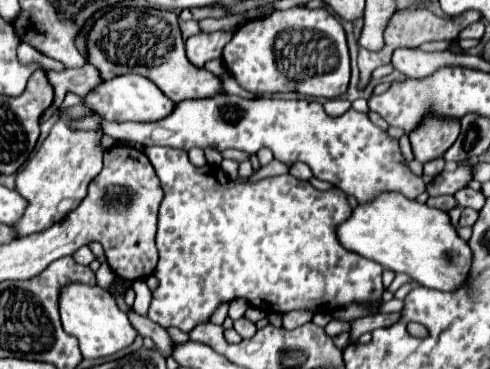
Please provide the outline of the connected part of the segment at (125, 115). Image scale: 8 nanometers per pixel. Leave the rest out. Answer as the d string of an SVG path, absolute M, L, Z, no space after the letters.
M120 75L110 81L102 81L98 87L94 87L86 95L84 103L94 113L100 113L104 119L116 121L116 123L158 121L160 117L166 117L174 109L174 103L168 101L168 97L164 97L164 93L160 93L160 89L156 89L156 85L152 85L152 81L148 81L146 77L140 77L140 75Z

